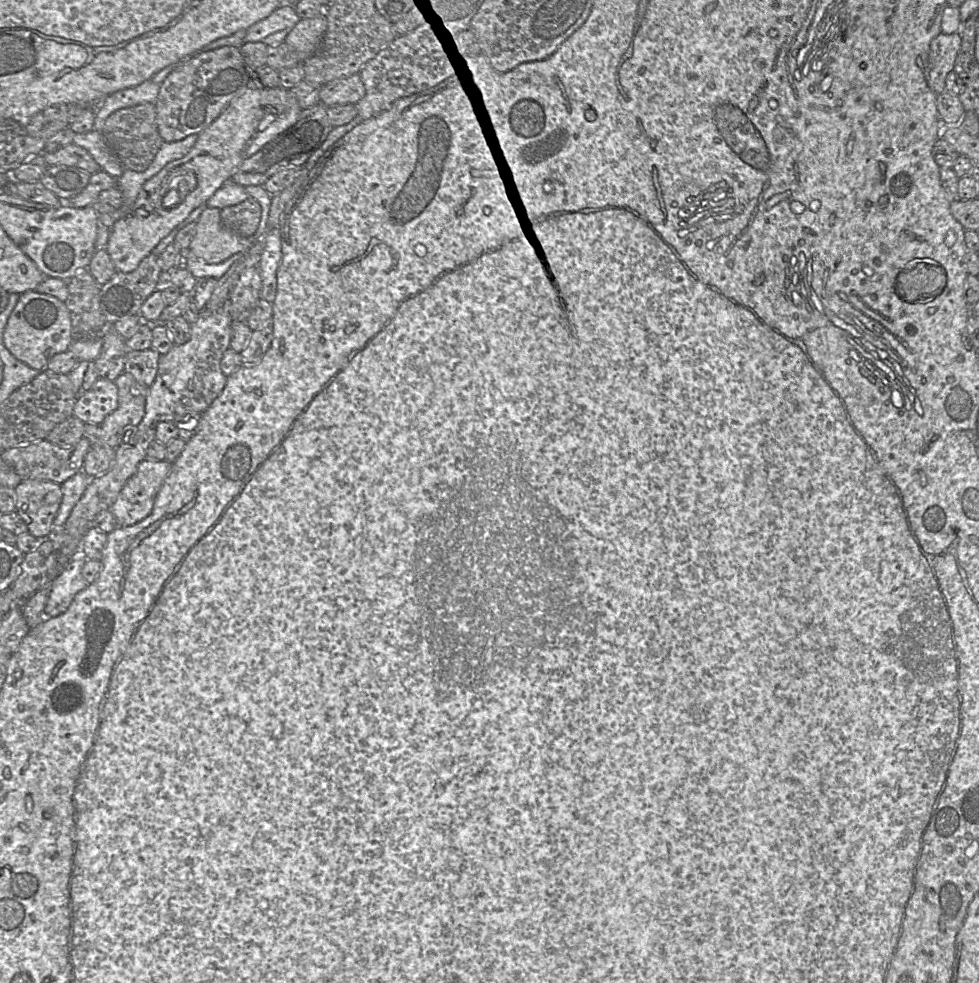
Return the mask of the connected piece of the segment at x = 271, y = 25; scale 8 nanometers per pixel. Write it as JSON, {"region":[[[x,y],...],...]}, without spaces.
{"region":[[[284,3],[268,17],[246,29],[244,42],[260,42],[270,34],[290,30],[299,20],[294,5]]]}

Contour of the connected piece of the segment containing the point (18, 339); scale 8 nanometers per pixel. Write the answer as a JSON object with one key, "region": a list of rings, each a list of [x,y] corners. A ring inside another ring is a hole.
{"region":[[[37,291],[20,294],[3,334],[4,345],[13,356],[31,368],[43,371],[54,355],[68,350],[72,341],[71,316],[64,302]]]}

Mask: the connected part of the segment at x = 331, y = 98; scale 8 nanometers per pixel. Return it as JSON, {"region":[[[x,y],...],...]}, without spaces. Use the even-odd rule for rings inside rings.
{"region":[[[358,76],[332,81],[320,87],[319,103],[329,108],[332,106],[355,105],[364,96],[365,89]]]}

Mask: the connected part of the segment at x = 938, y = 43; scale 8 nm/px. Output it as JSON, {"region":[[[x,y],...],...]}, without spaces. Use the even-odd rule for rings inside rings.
{"region":[[[958,32],[940,33],[934,37],[929,49],[929,78],[936,94],[945,91],[945,79],[954,69],[955,60],[961,47]]]}

